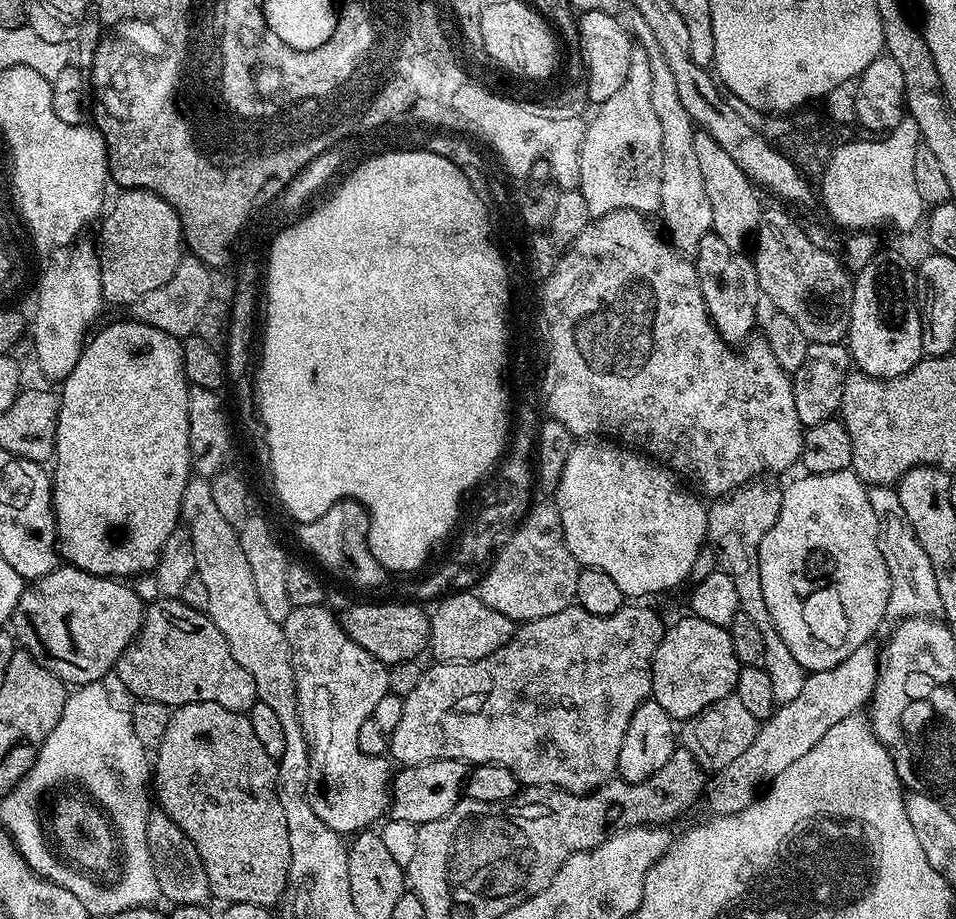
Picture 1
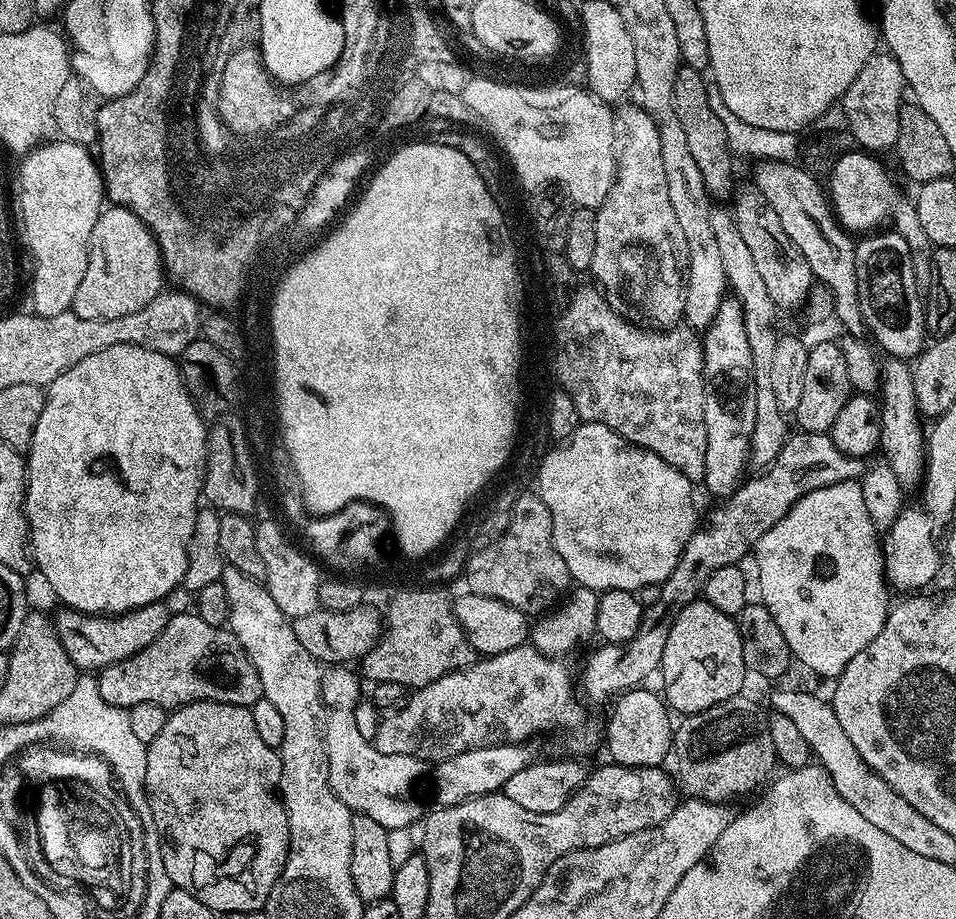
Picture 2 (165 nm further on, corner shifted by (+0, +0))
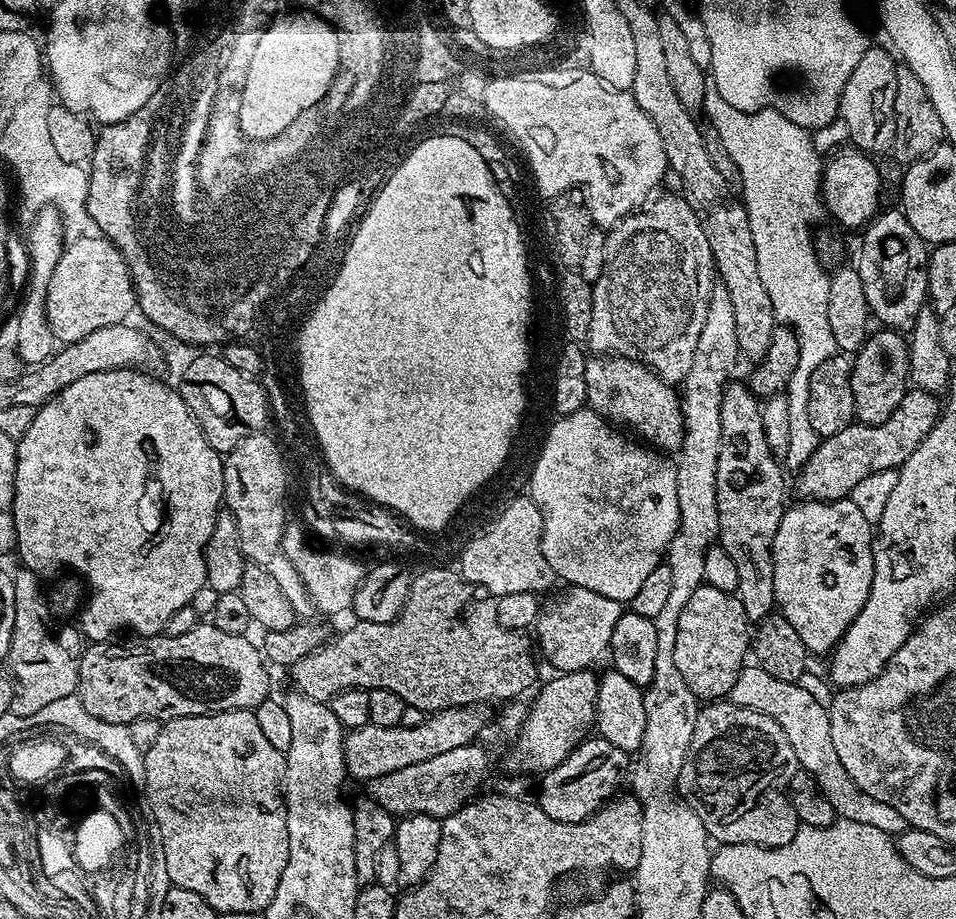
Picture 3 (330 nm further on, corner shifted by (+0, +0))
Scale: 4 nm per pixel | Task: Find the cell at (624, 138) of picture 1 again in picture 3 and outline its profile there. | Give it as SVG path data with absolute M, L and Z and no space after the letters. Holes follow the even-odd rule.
M679 194L659 196L657 195L647 206L621 220L604 237L603 275L600 277L599 287L596 288L595 319L592 322L592 329L589 330L586 344L589 349L592 347L591 351L596 354L611 354L624 356L627 360L637 360L639 364L644 364L658 373L667 384L676 386L684 381L686 374L690 374L690 366L694 363L694 350L698 348L698 334L702 332L702 322L706 320L708 299L712 293L714 265L710 254L710 242L706 242L706 234L702 234L702 226L698 226L698 218L694 218L694 210L690 210L683 196Z

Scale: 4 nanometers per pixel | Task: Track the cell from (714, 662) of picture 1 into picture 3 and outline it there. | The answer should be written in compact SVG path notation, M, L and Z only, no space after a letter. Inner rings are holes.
M702 583L694 594L682 606L682 614L678 618L677 642L674 647L674 659L678 664L679 673L686 678L690 690L701 701L716 702L731 693L738 674L746 667L744 655L750 652L750 622L746 618L746 610L742 610L739 596L731 592L723 592L714 586Z

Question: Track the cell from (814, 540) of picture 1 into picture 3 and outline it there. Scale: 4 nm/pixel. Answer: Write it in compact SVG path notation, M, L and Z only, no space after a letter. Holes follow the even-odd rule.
M851 498L796 503L800 504L794 505L793 508L791 505L778 522L778 534L774 534L772 543L776 608L787 622L794 626L795 633L801 638L809 653L828 654L846 634L850 622L858 618L872 589L874 526L866 518L866 514L858 510L858 506Z

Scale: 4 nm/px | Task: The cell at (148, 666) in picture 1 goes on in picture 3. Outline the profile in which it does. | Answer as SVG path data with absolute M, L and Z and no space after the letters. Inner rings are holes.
M210 622L197 623L181 636L141 636L125 644L92 642L85 652L79 653L80 687L78 695L82 706L94 718L115 724L133 724L138 718L154 718L161 722L175 716L201 716L207 712L225 712L235 708L255 710L263 700L269 699L269 665L261 649L248 641L247 635L225 634Z

